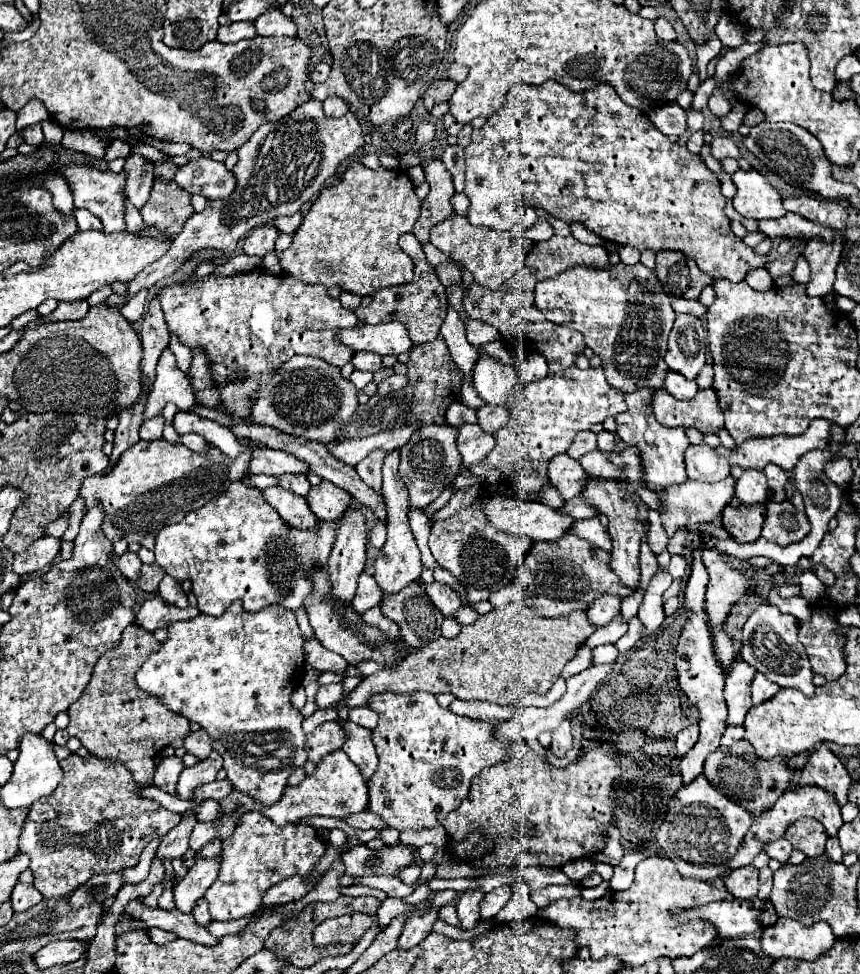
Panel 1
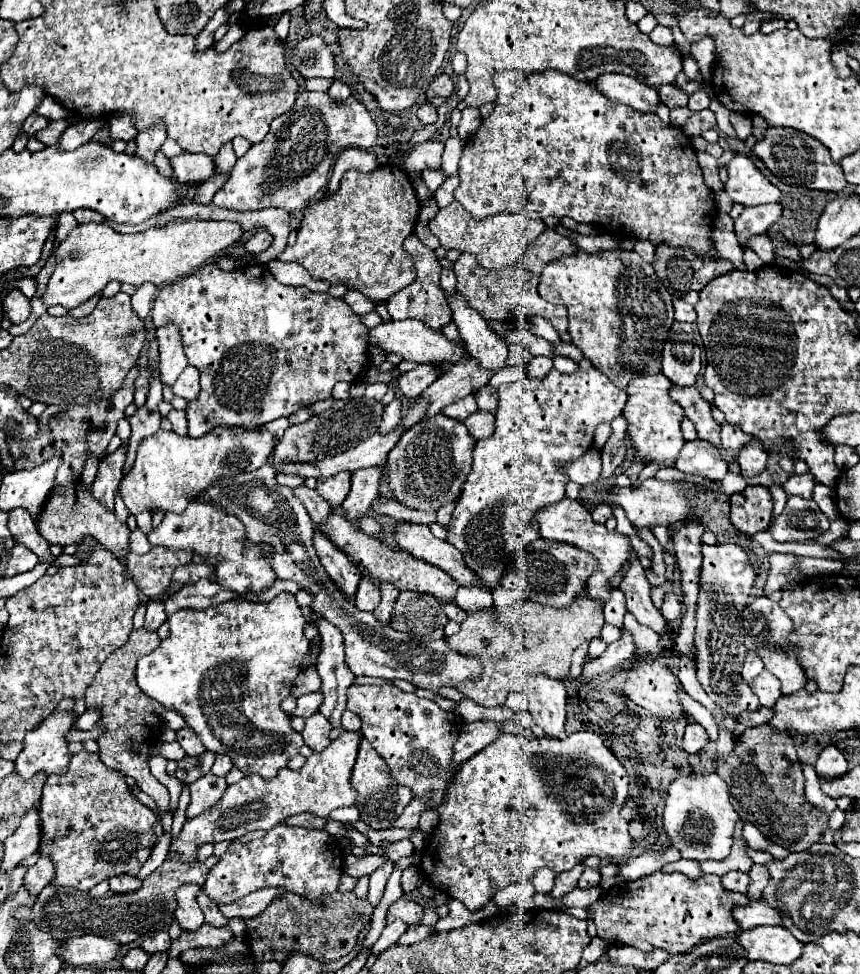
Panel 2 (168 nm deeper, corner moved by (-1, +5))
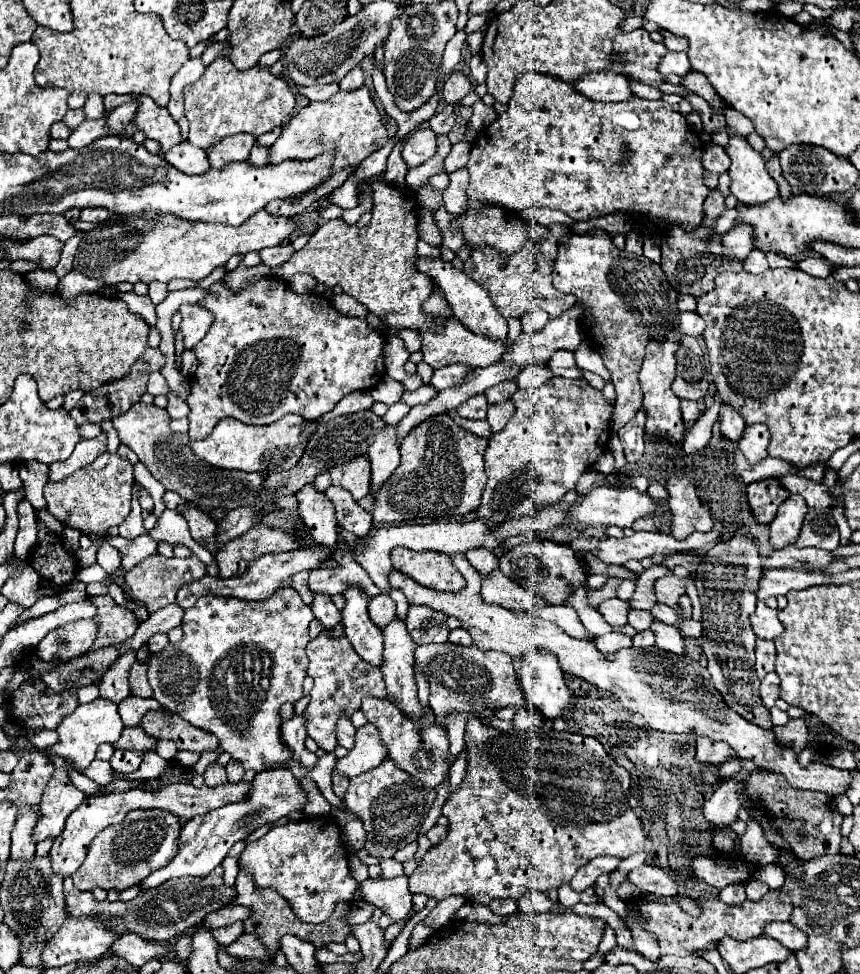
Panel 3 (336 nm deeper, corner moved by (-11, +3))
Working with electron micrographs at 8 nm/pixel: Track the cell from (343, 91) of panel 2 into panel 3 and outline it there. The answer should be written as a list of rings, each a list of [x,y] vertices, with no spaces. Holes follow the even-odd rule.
[[[357,66],[357,68],[353,68],[353,70],[339,82],[339,88],[345,90],[345,92],[351,92],[351,90],[359,88],[361,84],[363,84],[363,70]]]

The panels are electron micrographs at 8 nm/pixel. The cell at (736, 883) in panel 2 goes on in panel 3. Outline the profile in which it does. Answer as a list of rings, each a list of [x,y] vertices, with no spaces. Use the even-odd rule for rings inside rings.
[[[729,884],[719,892],[719,898],[729,906],[739,906],[745,902],[745,886],[743,884]]]

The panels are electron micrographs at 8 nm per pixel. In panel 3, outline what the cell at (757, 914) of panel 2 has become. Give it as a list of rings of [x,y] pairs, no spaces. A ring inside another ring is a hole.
[[[787,922],[787,924],[767,924],[765,936],[771,936],[771,938],[779,940],[791,952],[807,948],[807,936],[805,936],[805,932],[797,930],[791,922]]]

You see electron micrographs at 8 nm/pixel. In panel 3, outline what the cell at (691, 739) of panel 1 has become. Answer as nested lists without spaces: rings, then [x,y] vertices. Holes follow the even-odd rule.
[[[697,738],[697,760],[703,764],[723,764],[735,758],[735,750],[711,738]]]

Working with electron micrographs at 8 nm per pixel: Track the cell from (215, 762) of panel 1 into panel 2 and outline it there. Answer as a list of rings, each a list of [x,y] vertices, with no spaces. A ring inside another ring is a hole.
[[[217,754],[215,756],[215,764],[213,764],[213,768],[211,768],[211,772],[213,774],[217,774],[217,776],[225,776],[227,772],[229,772],[229,768],[231,768],[233,764],[231,764],[231,758],[227,756],[227,754]]]

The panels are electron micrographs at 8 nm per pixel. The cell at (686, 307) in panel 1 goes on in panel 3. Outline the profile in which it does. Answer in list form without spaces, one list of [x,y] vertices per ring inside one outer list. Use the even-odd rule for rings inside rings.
[[[681,312],[679,330],[681,330],[681,334],[699,338],[703,334],[703,330],[705,330],[705,322],[703,322],[703,318],[697,312]]]

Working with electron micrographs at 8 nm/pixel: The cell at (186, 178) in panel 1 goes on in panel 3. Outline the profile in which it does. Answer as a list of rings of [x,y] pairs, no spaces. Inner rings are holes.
[[[189,142],[173,146],[167,154],[163,154],[163,158],[185,174],[201,174],[201,172],[209,170],[209,160],[207,160],[205,152]]]

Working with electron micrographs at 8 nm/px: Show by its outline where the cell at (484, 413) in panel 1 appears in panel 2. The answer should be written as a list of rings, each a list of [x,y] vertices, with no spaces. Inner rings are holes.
[[[483,386],[481,390],[475,392],[475,398],[477,398],[479,410],[489,412],[489,414],[495,414],[497,412],[497,390],[495,388]]]

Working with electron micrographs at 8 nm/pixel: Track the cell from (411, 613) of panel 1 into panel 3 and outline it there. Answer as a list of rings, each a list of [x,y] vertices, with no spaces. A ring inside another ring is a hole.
[[[411,606],[407,614],[407,632],[417,646],[439,644],[447,640],[447,616],[427,606]]]

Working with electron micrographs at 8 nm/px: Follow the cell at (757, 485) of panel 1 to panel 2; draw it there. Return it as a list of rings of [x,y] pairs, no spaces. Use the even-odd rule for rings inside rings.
[[[751,442],[749,446],[745,446],[745,450],[741,450],[741,454],[737,456],[737,462],[741,466],[743,478],[753,478],[765,470],[767,452],[759,442]]]

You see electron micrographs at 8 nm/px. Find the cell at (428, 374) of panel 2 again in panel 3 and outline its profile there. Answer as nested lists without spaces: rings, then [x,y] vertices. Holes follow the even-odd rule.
[[[449,364],[449,366],[443,366],[443,368],[437,368],[433,372],[433,378],[431,378],[431,386],[437,388],[437,390],[445,390],[445,388],[453,388],[457,384],[461,384],[465,380],[465,376],[471,372],[473,368],[467,366],[467,364]]]

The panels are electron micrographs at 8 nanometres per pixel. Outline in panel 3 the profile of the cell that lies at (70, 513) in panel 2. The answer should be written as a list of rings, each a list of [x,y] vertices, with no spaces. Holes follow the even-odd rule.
[[[103,454],[95,464],[73,472],[61,482],[49,480],[45,484],[45,500],[49,512],[65,526],[81,530],[81,534],[107,534],[109,528],[121,526],[131,510],[131,488],[133,488],[133,464],[119,454]]]

